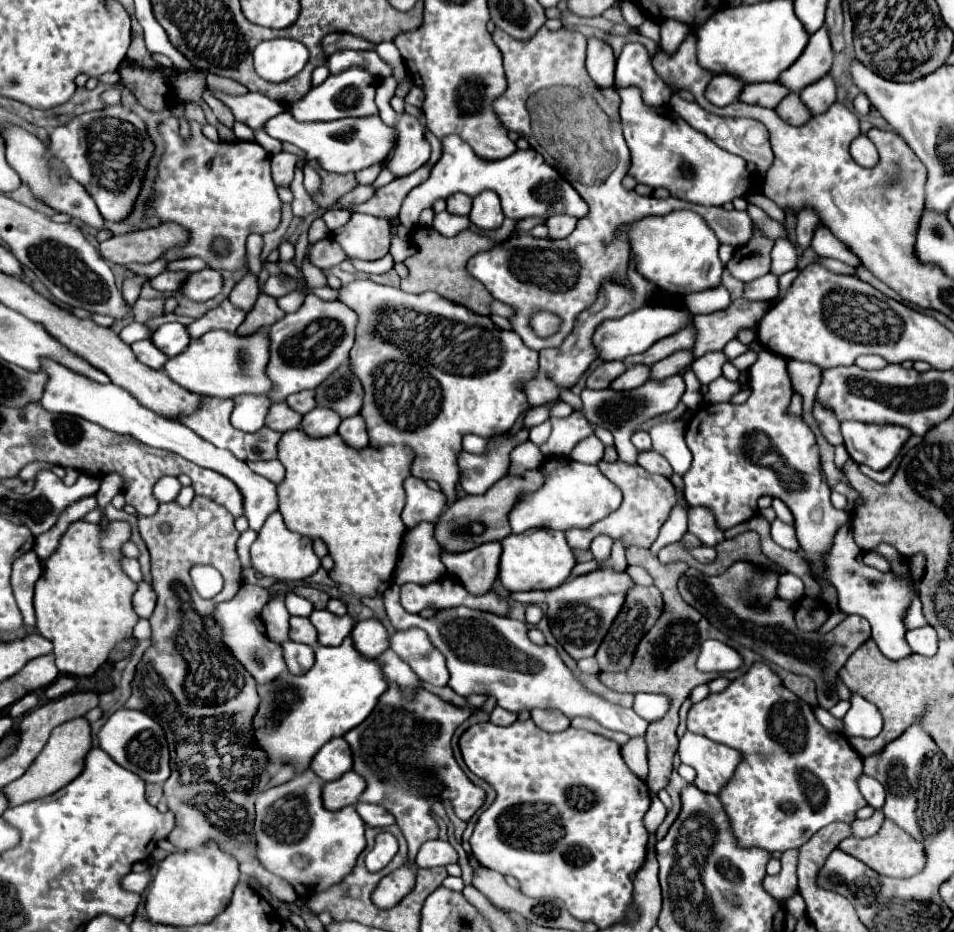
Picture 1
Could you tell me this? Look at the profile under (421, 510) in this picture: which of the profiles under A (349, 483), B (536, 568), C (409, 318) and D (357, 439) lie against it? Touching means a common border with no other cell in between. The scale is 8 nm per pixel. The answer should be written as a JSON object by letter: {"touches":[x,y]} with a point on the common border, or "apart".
{"A":{"touches":[404,503]},"B":"apart","C":{"touches":[417,477]},"D":"apart"}

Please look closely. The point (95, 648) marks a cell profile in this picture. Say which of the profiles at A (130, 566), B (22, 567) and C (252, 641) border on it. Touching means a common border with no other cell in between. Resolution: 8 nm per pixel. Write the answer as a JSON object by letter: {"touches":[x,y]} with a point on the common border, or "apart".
{"A":{"touches":[124,572]},"B":{"touches":[33,602]},"C":"apart"}

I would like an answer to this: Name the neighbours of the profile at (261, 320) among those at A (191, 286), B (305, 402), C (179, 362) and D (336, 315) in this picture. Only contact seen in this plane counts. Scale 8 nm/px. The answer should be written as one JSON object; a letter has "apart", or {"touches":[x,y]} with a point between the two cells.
{"A":"apart","B":"apart","C":{"touches":[248,335]},"D":{"touches":[274,322]}}

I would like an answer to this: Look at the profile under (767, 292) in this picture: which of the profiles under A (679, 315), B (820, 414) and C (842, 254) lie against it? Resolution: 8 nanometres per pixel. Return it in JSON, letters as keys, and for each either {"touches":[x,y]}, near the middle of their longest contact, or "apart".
{"A":"apart","B":"apart","C":"apart"}

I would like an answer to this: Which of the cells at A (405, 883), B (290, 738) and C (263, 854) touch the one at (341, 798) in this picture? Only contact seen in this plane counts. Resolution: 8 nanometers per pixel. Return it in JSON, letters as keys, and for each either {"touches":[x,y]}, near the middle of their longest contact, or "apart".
{"A":{"touches":[364,781]},"B":"apart","C":{"touches":[329,809]}}

